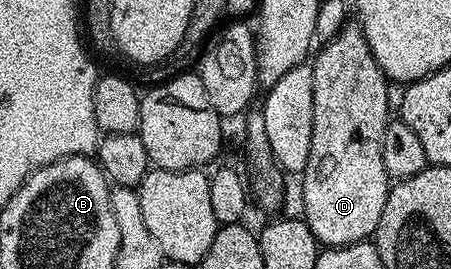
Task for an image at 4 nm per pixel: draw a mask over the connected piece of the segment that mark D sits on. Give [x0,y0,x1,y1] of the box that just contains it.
[300,24,392,247]

